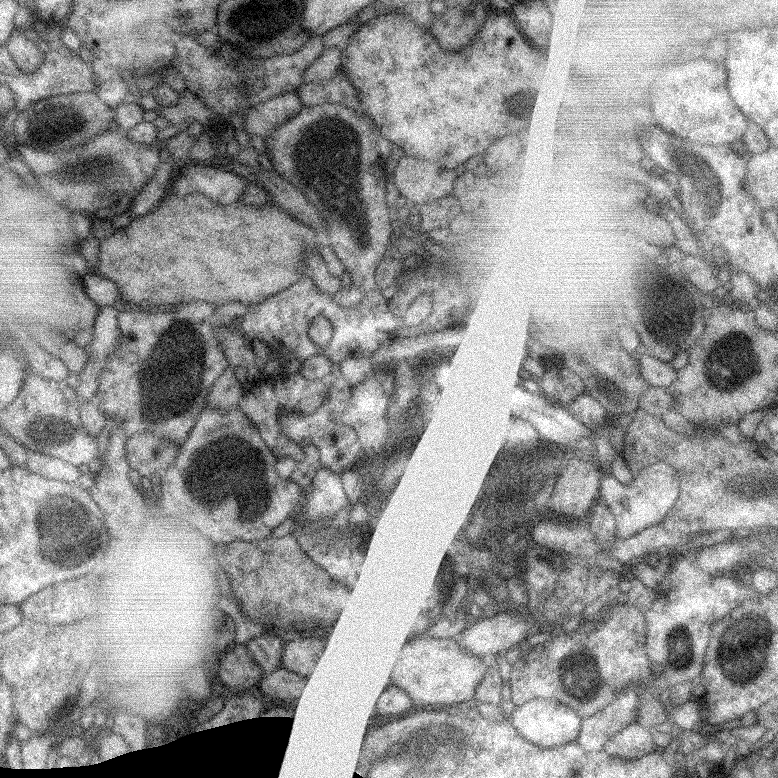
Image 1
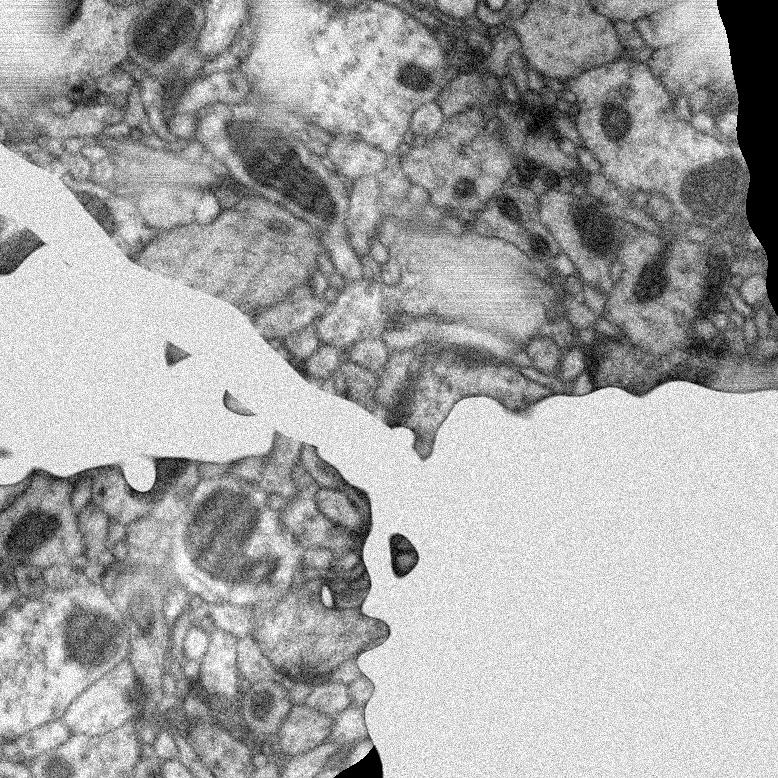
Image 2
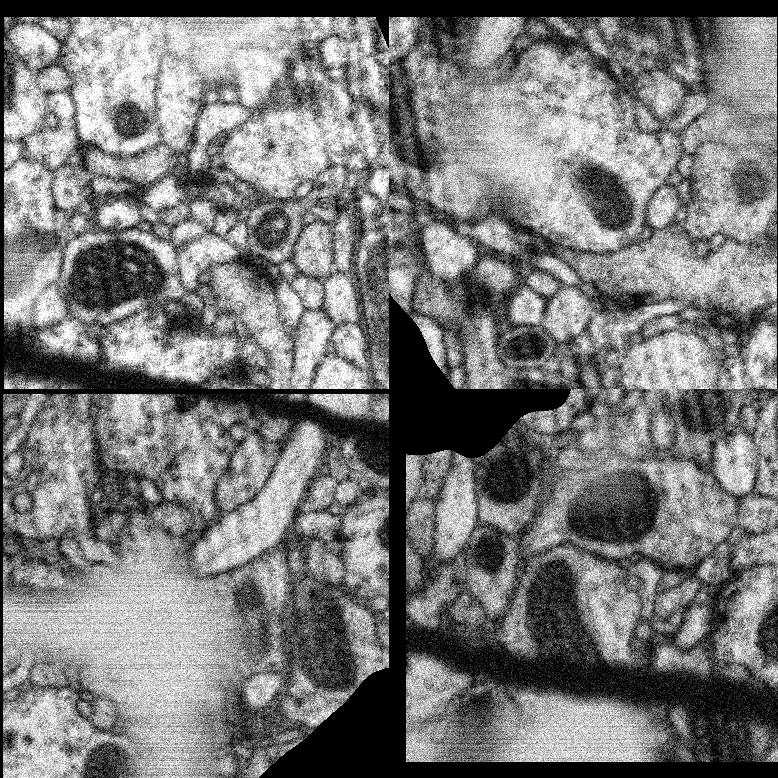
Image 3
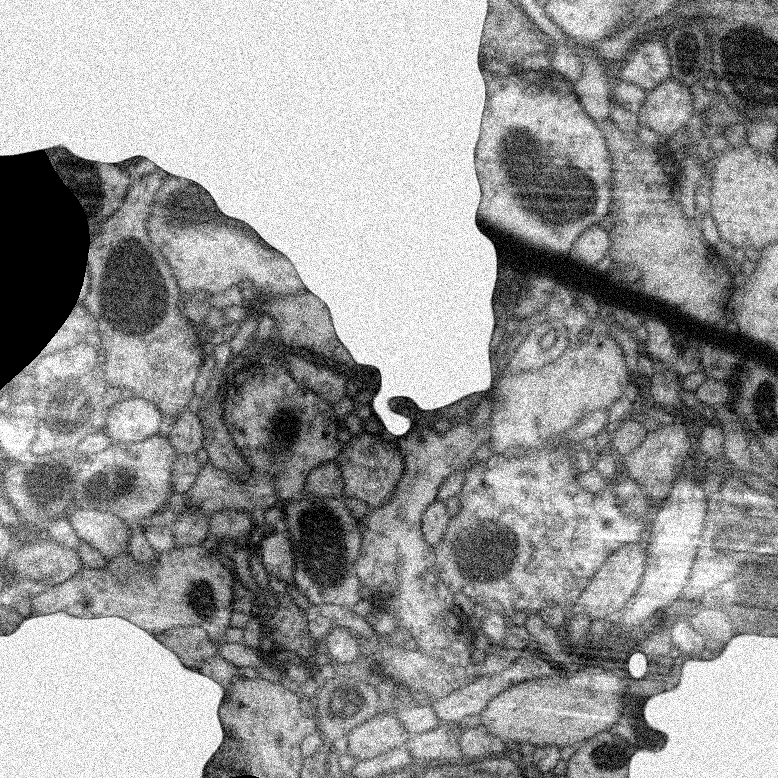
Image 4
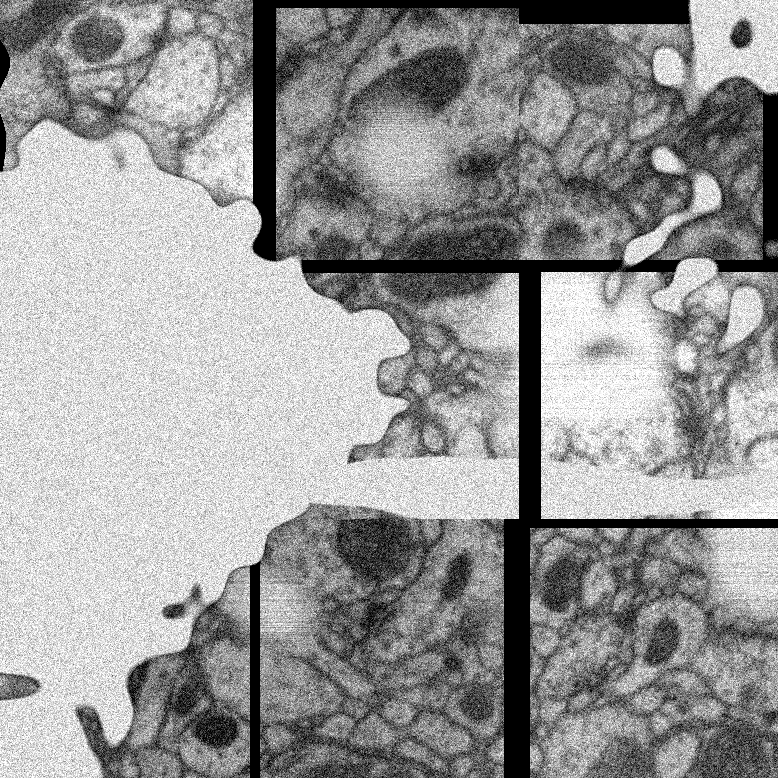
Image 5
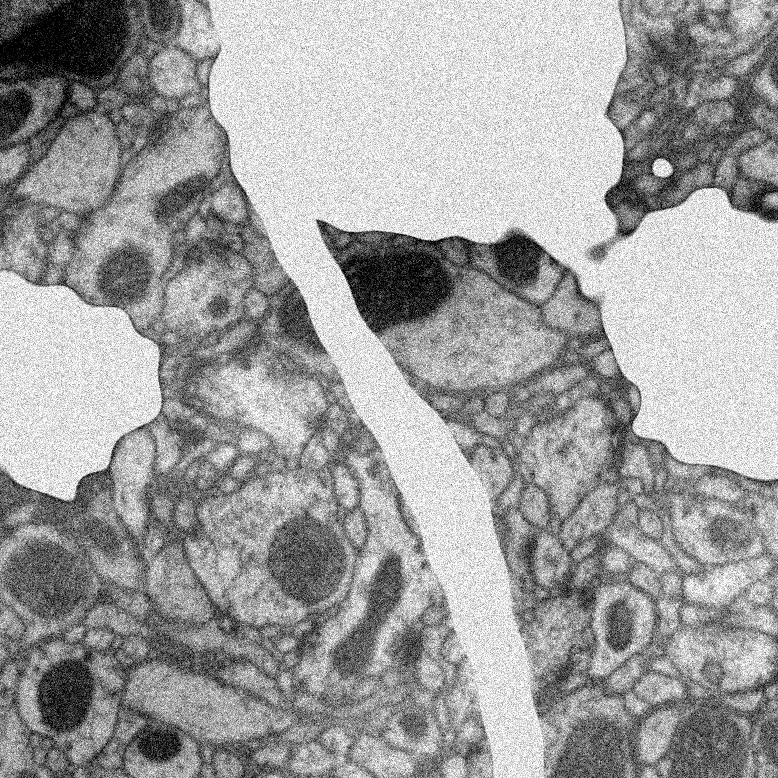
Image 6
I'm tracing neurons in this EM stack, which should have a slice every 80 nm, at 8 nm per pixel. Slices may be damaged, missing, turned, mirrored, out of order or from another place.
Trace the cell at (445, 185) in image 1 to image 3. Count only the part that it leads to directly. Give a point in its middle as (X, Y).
(662, 93)

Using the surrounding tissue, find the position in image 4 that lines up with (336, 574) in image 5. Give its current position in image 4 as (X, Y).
(516, 593)

